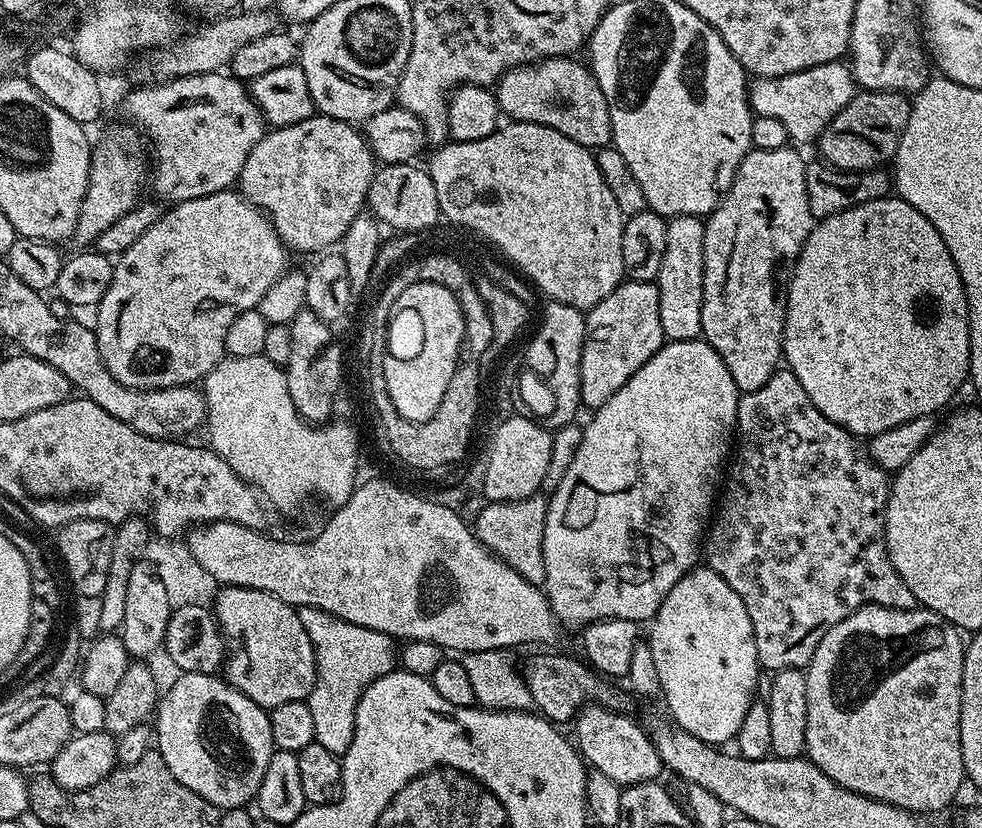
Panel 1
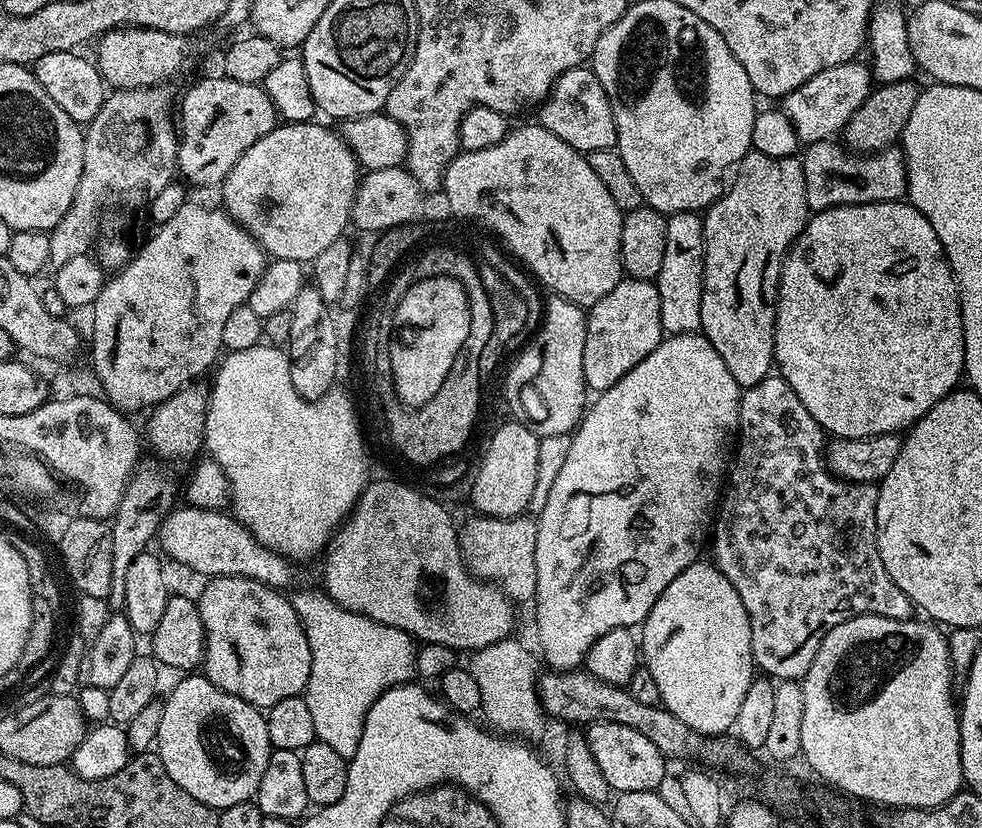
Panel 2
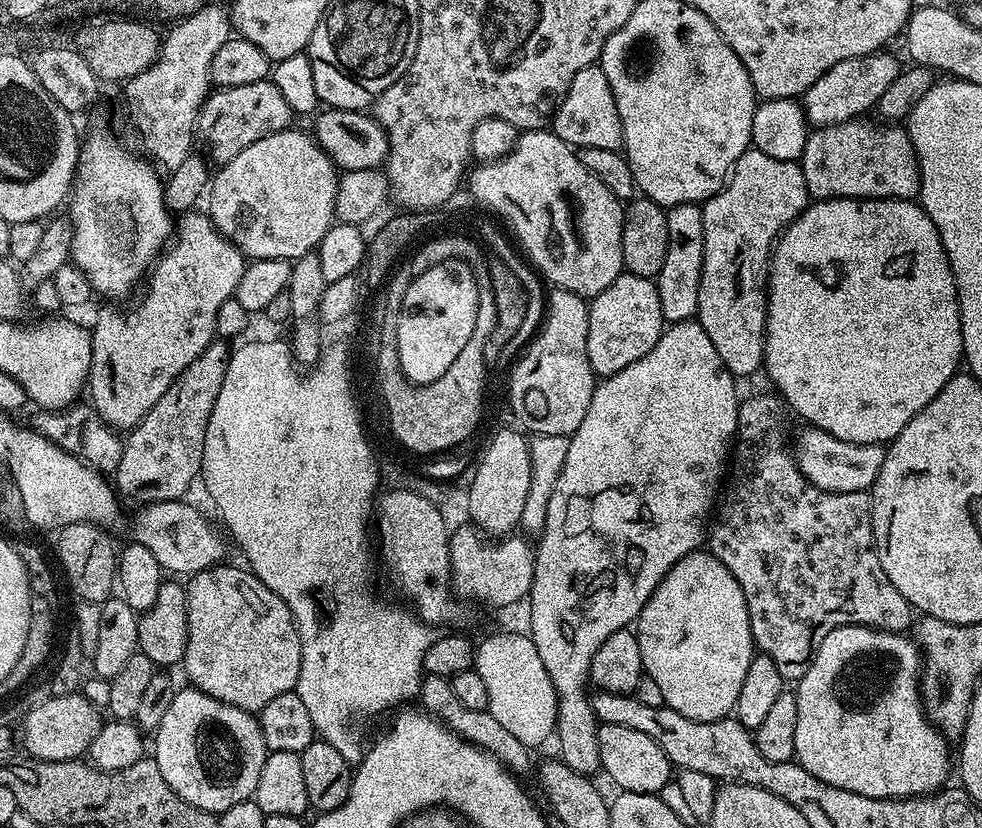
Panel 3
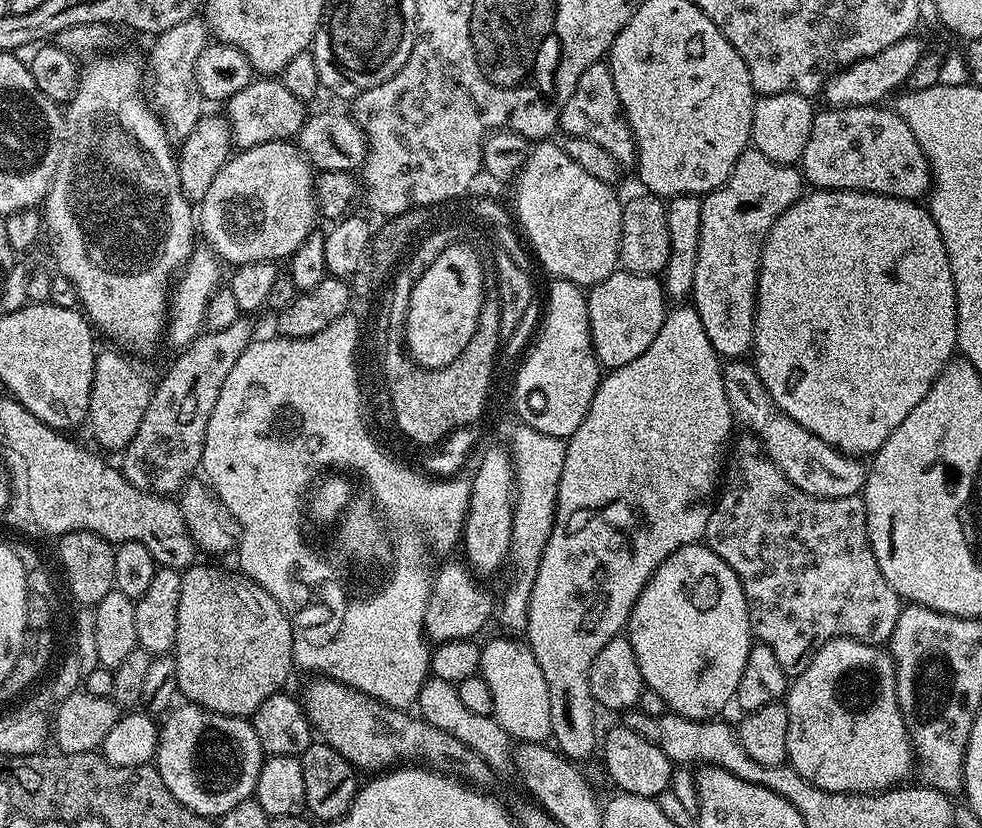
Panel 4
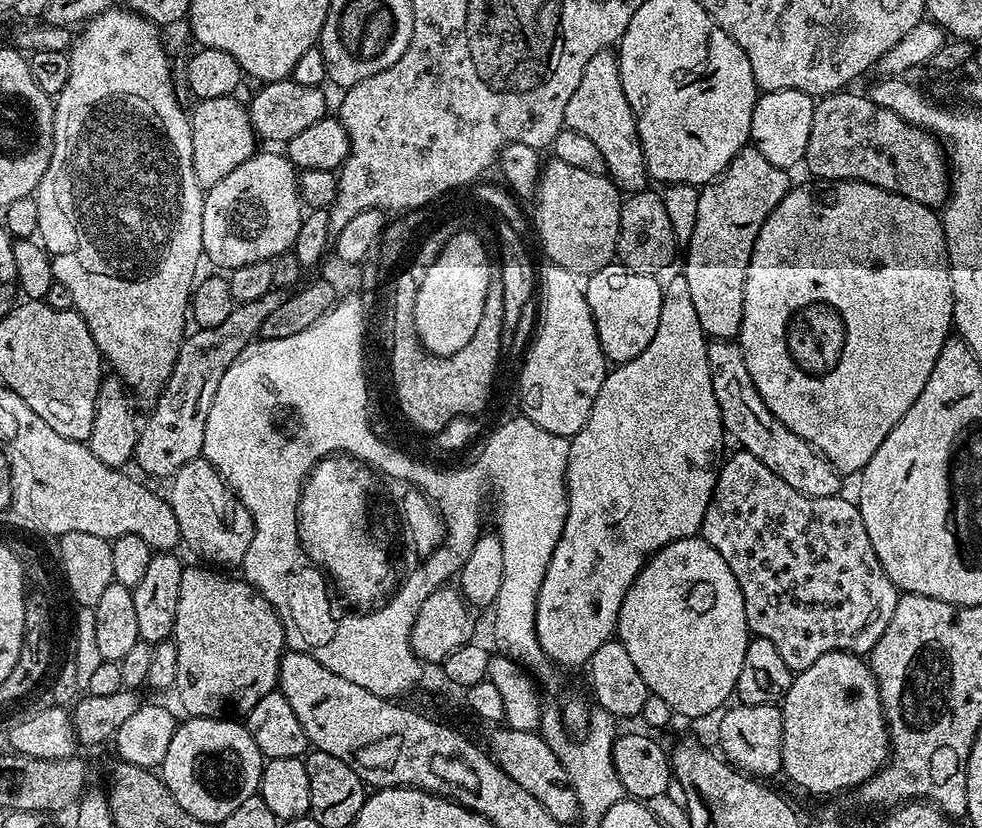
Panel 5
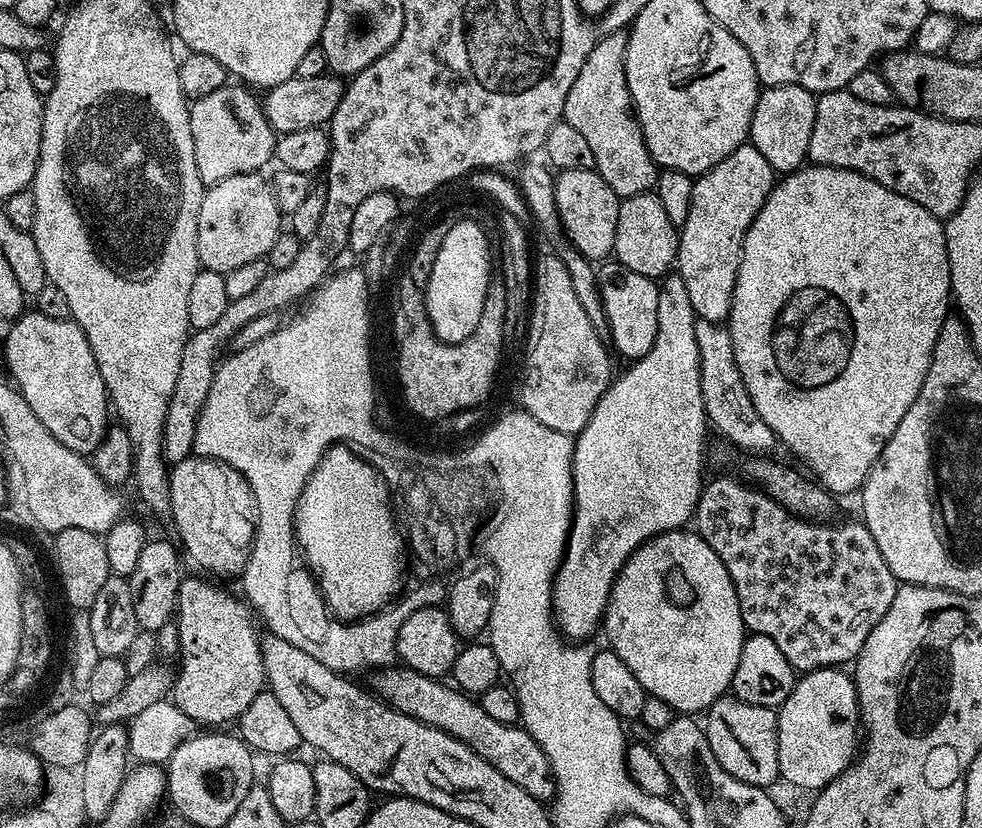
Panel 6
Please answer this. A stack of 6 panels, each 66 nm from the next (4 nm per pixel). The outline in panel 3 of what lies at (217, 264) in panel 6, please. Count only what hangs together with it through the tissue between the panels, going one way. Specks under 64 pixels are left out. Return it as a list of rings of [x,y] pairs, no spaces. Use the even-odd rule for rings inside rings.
[[[285,130],[283,132],[275,132],[266,138],[258,138],[258,142],[254,142],[250,146],[246,146],[246,150],[242,150],[234,158],[230,158],[226,163],[219,165],[220,173],[213,175],[210,180],[210,187],[206,192],[206,204],[208,200],[207,215],[212,217],[214,226],[223,236],[227,238],[236,248],[244,253],[245,257],[252,260],[261,260],[262,258],[282,258],[283,260],[297,260],[302,258],[308,252],[316,252],[320,247],[322,238],[326,234],[326,230],[332,227],[336,214],[336,181],[338,179],[338,169],[331,156],[320,147],[316,141],[315,135],[304,132],[292,132],[293,130]]]

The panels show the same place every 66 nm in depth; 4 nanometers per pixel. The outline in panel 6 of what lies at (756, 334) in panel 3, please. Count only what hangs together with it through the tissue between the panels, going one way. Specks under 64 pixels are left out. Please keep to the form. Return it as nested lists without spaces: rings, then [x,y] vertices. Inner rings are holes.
[[[750,142],[738,146],[722,162],[693,179],[690,214],[686,214],[686,222],[678,228],[680,245],[674,268],[682,282],[686,282],[690,306],[694,306],[699,319],[712,324],[727,321],[746,230],[758,218],[758,210],[762,210],[777,183],[778,173]]]

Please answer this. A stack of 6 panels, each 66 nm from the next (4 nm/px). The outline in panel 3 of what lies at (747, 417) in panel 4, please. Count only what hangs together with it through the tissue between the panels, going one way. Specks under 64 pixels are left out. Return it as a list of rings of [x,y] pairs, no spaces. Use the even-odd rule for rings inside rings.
[[[804,426],[796,436],[794,459],[800,472],[813,484],[827,492],[868,492],[882,470],[886,448],[883,444],[842,442],[821,428]]]

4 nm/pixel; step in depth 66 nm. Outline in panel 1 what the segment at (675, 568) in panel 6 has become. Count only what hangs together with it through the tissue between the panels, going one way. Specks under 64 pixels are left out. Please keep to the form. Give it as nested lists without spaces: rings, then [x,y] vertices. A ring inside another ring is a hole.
[[[697,566],[688,572],[674,586],[674,590],[670,590],[670,594],[666,594],[666,602],[662,602],[662,606],[656,611],[656,615],[650,621],[650,627],[646,632],[646,642],[650,646],[650,654],[654,654],[654,662],[658,669],[658,679],[661,680],[660,696],[664,704],[668,707],[667,715],[682,730],[686,730],[690,734],[694,734],[694,738],[698,738],[707,744],[724,746],[727,742],[735,741],[738,734],[738,726],[742,726],[742,718],[746,718],[746,710],[750,710],[756,692],[756,679],[762,675],[760,660],[756,657],[756,643],[754,642],[754,630],[750,622],[750,614],[746,614],[746,606],[742,602],[742,598],[738,598],[738,594],[734,594],[734,590],[730,590],[730,586],[724,579],[718,575],[713,568],[707,566]]]

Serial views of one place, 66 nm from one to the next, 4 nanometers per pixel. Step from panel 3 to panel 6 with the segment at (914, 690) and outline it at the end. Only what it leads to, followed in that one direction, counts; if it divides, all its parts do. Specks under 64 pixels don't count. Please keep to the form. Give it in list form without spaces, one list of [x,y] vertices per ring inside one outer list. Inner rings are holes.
[[[839,667],[816,668],[813,672],[803,673],[792,687],[790,698],[786,698],[786,702],[780,704],[776,717],[778,718],[778,766],[780,767],[780,780],[783,783],[793,784],[796,788],[812,788],[811,790],[825,788],[827,784],[834,782],[834,778],[838,778],[838,774],[845,772],[858,755],[858,749],[862,744],[862,725],[860,723],[860,703],[856,697],[856,682],[849,673],[847,676]]]

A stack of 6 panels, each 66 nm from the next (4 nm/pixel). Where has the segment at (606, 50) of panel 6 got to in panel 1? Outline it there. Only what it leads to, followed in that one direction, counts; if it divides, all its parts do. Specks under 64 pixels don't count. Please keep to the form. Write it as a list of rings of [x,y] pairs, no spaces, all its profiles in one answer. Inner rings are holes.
[[[549,58],[511,68],[500,77],[494,95],[501,113],[509,121],[550,126],[583,148],[599,150],[612,143],[606,94],[602,94],[602,86],[598,86],[598,78],[591,67],[587,63],[579,64],[576,58]]]

